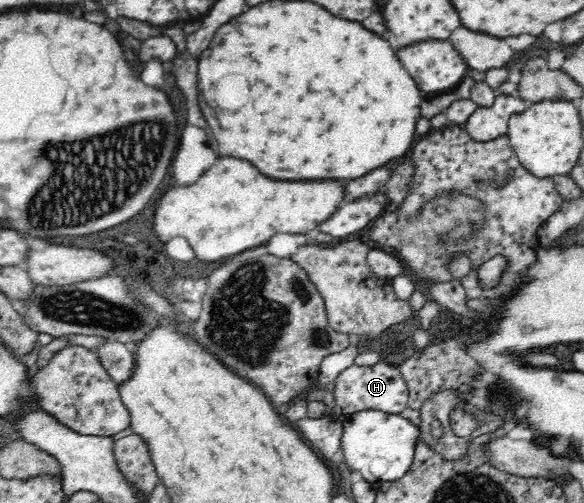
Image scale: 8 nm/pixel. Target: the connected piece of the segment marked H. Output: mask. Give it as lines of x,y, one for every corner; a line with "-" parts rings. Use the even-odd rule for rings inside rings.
386,359
378,361
377,365
371,365
371,367
357,367
357,365
353,365
346,371
343,371
335,379
334,383
334,403
347,415
367,409
398,414
407,407
407,403
409,402
409,391
400,370

